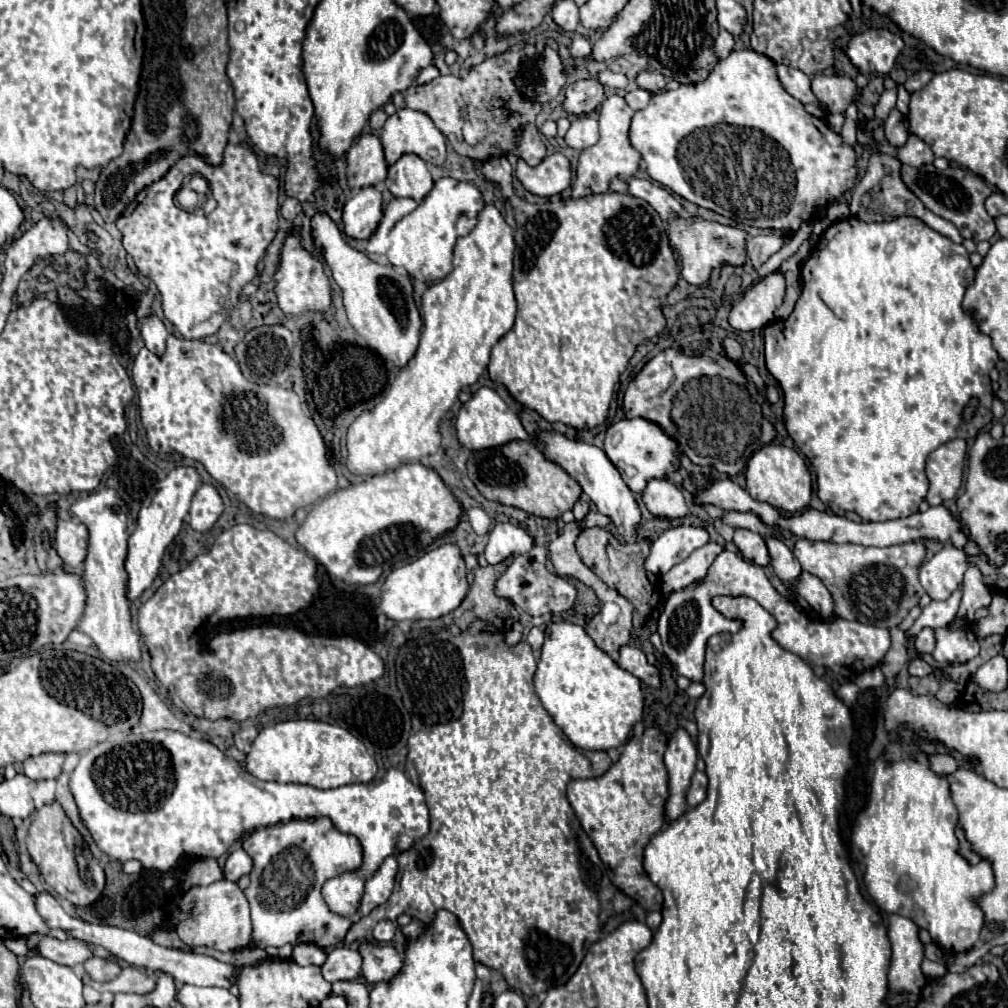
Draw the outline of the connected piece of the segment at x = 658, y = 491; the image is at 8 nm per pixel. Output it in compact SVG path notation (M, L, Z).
M651 480L641 498L653 516L665 518L691 516L683 498L683 490L667 480Z

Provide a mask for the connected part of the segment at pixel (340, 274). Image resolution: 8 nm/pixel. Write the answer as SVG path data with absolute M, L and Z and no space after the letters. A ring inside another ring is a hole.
M315 212L311 216L311 236L313 244L323 250L325 264L343 292L343 306L349 324L367 340L373 350L391 360L397 368L403 368L417 352L419 330L423 324L413 300L411 276L391 264L377 264L363 252L349 246L339 226L325 212Z

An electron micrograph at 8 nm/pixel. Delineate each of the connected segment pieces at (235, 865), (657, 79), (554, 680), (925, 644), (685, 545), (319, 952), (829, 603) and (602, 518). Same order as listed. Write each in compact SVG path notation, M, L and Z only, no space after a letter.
M243 848L231 850L225 860L225 866L223 866L225 878L237 882L243 874L249 874L249 872L251 872L251 856Z
M643 70L643 72L637 74L635 84L637 84L639 88L643 88L643 90L657 92L657 90L665 88L665 76L661 76L661 74L657 74L657 72L647 72L647 70Z
M555 622L545 628L545 642L535 670L535 692L555 724L581 750L609 750L627 742L631 726L641 720L641 682L595 646L583 626Z
M923 628L913 638L913 648L917 648L919 654L931 654L933 648L935 648L935 630L933 628Z
M675 526L665 530L659 538L653 540L651 552L645 560L645 570L655 576L663 576L675 564L691 556L693 550L705 546L709 534L705 528L695 526Z
M299 944L293 948L293 954L291 954L291 960L301 966L309 966L309 964L321 966L325 962L325 958L327 958L325 950L317 948L315 944Z
M801 572L801 576L795 580L795 592L805 598L809 602L809 606L813 610L817 610L821 614L821 618L831 620L833 614L833 600L829 590L821 584L821 580L817 580L817 576L809 574L809 572Z
M589 512L589 514L585 516L585 520L583 520L583 526L585 526L585 528L591 528L591 526L601 526L601 528L605 528L607 524L611 524L611 520L609 520L605 514L601 514L601 512Z

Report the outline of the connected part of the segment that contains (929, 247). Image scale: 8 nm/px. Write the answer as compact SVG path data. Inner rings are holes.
M851 216L847 220L833 222L827 228L827 232L819 238L817 246L813 248L811 256L805 260L801 268L801 280L837 280L837 284L841 284L841 292L849 292L849 296L857 296L857 304L861 304L857 312L841 320L841 316L829 316L825 308L821 308L821 312L813 308L813 316L809 316L809 308L805 308L805 316L801 316L801 308L797 308L797 312L791 312L793 320L789 320L789 324L797 324L797 328L777 328L775 322L763 328L765 364L767 364L769 374L779 382L783 390L783 400L785 400L783 422L785 422L787 434L793 438L795 446L809 458L811 466L815 468L817 496L833 514L845 516L847 512L857 512L863 518L863 522L885 522L885 520L895 520L895 518L905 518L905 516L915 514L929 490L929 480L925 476L927 456L933 450L937 450L941 444L953 438L965 438L965 440L975 438L979 430L993 420L993 414L991 414L993 390L991 390L989 372L991 368L995 368L999 356L991 344L991 338L981 334L973 318L961 308L965 288L967 284L973 282L973 274L975 274L975 268L969 262L969 252L961 244L953 244L949 238L937 234L935 230L925 226L921 220L895 218L891 222L865 224L857 220L855 216ZM973 396L979 398L979 408L971 420L963 420L961 412Z

